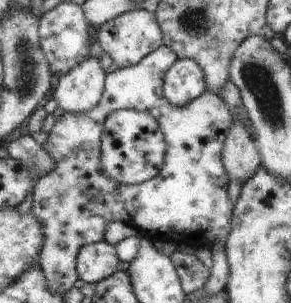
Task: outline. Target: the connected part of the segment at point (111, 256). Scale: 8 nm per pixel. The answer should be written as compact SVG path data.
M105 240L82 247L77 258L79 279L86 284L98 285L115 275L120 267L115 245Z

